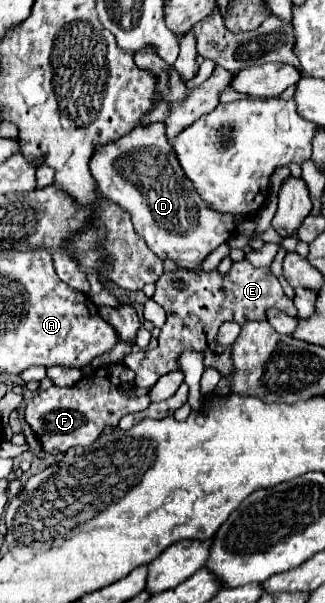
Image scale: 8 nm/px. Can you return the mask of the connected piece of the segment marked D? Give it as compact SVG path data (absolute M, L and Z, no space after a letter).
M162 122L134 128L132 132L128 132L120 140L106 144L106 148L98 148L96 156L92 158L90 168L92 168L92 176L96 176L96 180L98 180L100 194L130 212L132 224L138 230L140 238L144 238L148 248L162 260L166 260L166 258L174 260L180 268L198 266L212 250L216 250L220 244L228 242L228 238L232 238L236 232L234 230L234 216L208 208L208 204L196 192L192 180L188 180L184 176L184 170L176 158L172 144L164 136Z

